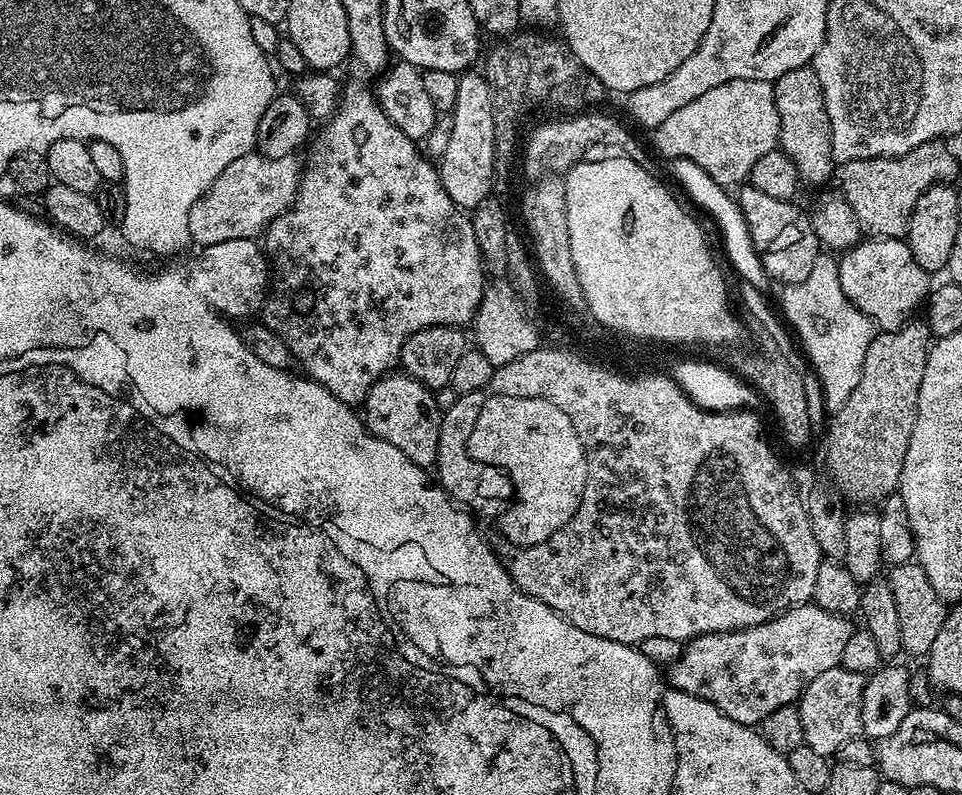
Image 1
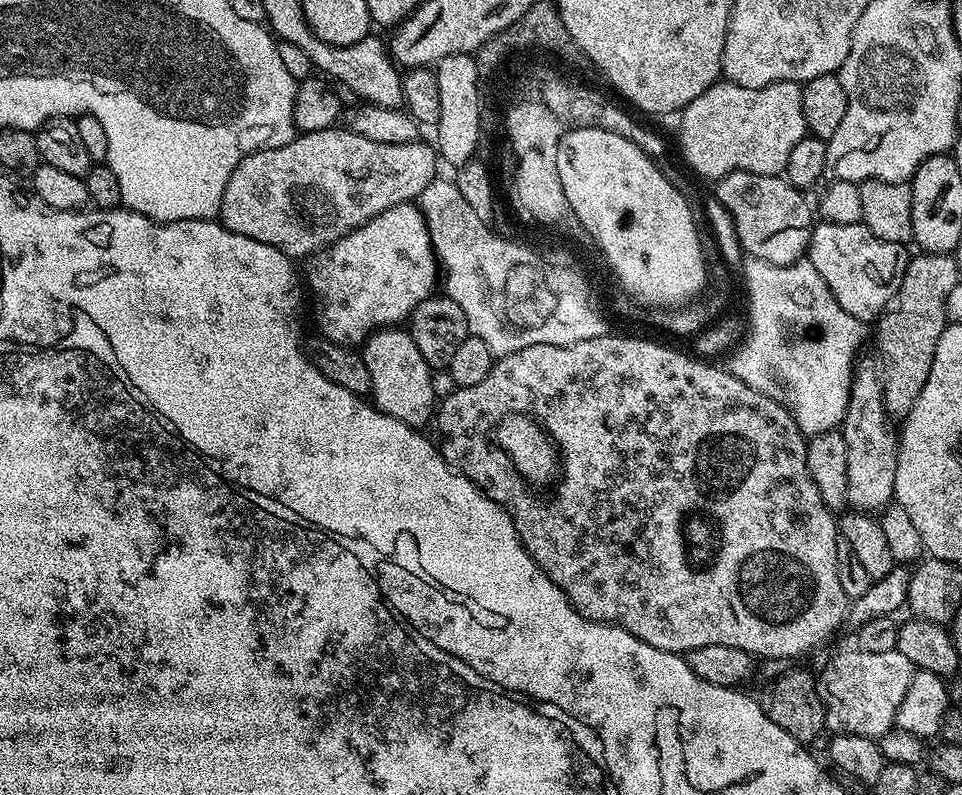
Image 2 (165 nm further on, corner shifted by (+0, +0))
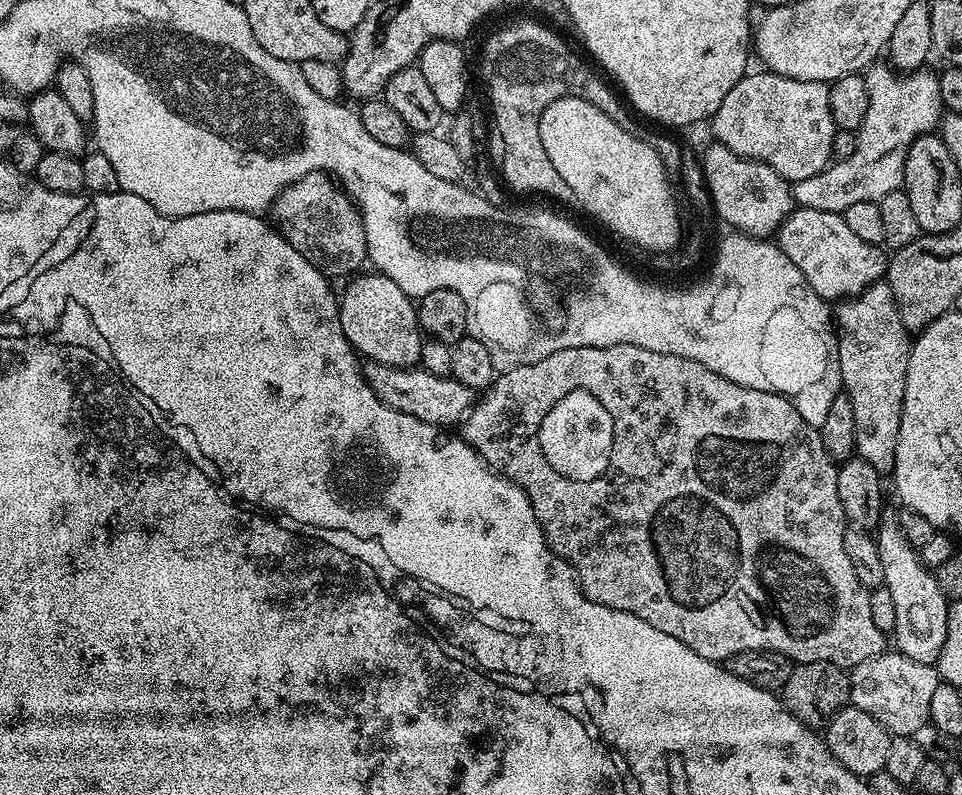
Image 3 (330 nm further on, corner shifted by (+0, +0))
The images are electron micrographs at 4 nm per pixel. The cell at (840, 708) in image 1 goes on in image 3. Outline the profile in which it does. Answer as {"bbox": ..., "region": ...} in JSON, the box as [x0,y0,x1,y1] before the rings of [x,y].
{"bbox":[848,650,942,736],"region":[[[885,650],[880,656],[870,658],[862,662],[854,669],[851,669],[848,677],[850,682],[850,704],[858,710],[866,710],[870,718],[874,718],[892,736],[910,736],[921,728],[923,724],[929,723],[930,700],[934,690],[942,682],[939,671],[931,664],[914,662],[914,658],[906,658],[898,650]]]}

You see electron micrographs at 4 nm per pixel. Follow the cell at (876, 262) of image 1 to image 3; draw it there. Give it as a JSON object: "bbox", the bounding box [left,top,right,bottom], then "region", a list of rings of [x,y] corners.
{"bbox":[774,207,889,302],"region":[[[797,207],[782,222],[774,240],[786,258],[802,270],[808,285],[826,302],[839,302],[856,296],[870,285],[883,281],[888,270],[889,257],[885,249],[858,238],[838,212]]]}

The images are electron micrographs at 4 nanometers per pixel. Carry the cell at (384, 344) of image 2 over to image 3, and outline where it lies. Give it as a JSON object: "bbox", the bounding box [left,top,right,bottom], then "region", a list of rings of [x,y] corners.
{"bbox":[338,270,425,368],"region":[[[368,270],[365,276],[356,274],[338,296],[342,334],[361,357],[382,362],[386,366],[414,368],[419,365],[425,337],[420,330],[420,317],[413,297],[399,288],[382,272]]]}

